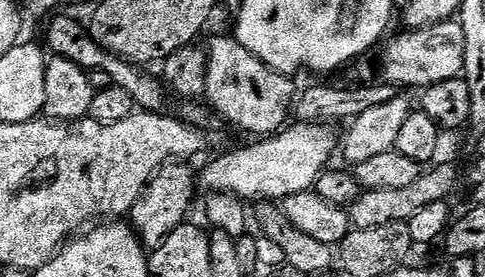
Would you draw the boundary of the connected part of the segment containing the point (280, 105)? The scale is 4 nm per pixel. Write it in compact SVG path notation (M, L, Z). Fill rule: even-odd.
M232 35L217 36L207 44L209 65L204 99L218 117L229 124L250 132L250 137L264 138L286 127L285 119L291 116L299 88L292 84L284 72L276 72L255 54L251 54Z

